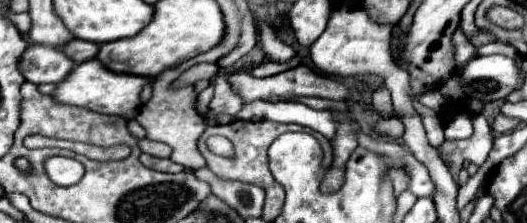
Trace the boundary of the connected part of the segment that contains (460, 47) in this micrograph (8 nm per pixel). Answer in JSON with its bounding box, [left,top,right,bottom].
[455,30,475,64]

